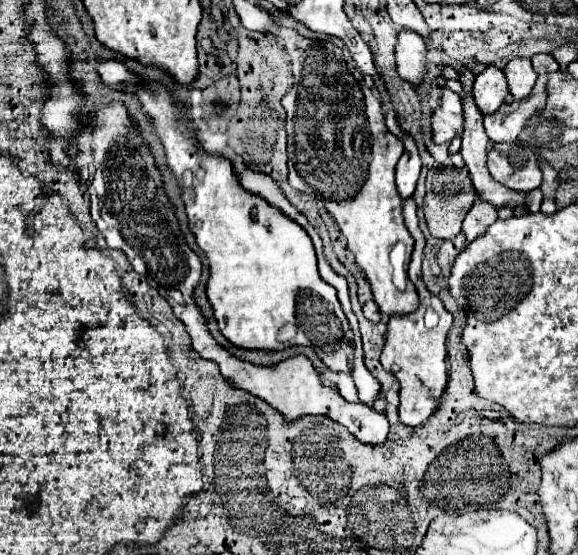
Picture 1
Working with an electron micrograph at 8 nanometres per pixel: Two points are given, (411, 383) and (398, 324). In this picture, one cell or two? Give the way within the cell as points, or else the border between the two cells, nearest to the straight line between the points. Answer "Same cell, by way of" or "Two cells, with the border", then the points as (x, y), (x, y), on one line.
Same cell, by way of (398, 354)

